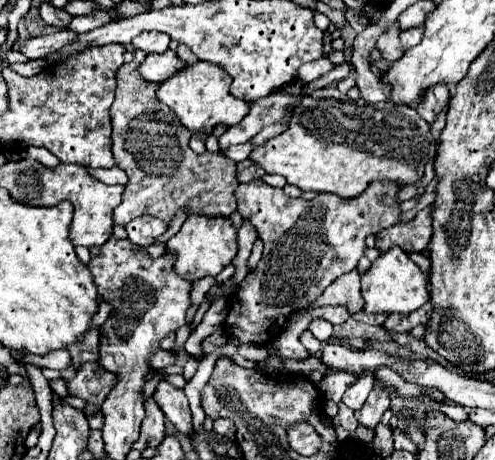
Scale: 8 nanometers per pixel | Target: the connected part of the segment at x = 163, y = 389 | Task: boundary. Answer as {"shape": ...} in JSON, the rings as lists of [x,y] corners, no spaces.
{"shape":[[[161,381],[157,385],[155,401],[163,409],[165,417],[175,425],[175,429],[179,433],[183,433],[185,437],[193,437],[195,435],[193,417],[191,417],[191,411],[189,411],[189,401],[187,401],[183,389],[177,389],[171,383]]]}

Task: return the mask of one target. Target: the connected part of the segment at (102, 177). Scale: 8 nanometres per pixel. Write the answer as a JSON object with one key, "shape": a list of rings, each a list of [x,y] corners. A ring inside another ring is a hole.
{"shape":[[[114,166],[111,169],[102,169],[102,168],[97,169],[87,168],[87,169],[91,176],[108,185],[120,184],[125,186],[128,182],[128,176],[125,173],[125,171],[123,171],[117,166]]]}

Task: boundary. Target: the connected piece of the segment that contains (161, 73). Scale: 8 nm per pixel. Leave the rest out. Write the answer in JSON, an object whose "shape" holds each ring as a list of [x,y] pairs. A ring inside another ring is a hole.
{"shape":[[[169,49],[167,53],[161,53],[161,55],[147,55],[145,61],[139,65],[139,73],[145,81],[163,83],[167,77],[171,77],[183,67],[185,63],[177,57],[175,51]]]}

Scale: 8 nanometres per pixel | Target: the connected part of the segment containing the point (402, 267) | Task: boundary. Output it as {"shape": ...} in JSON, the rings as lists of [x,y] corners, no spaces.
{"shape":[[[391,247],[387,253],[379,255],[371,267],[363,273],[363,299],[365,299],[365,313],[399,313],[409,311],[413,313],[421,305],[429,301],[427,291],[427,275],[421,273],[421,269],[411,261],[409,253],[403,253],[399,247]]]}

